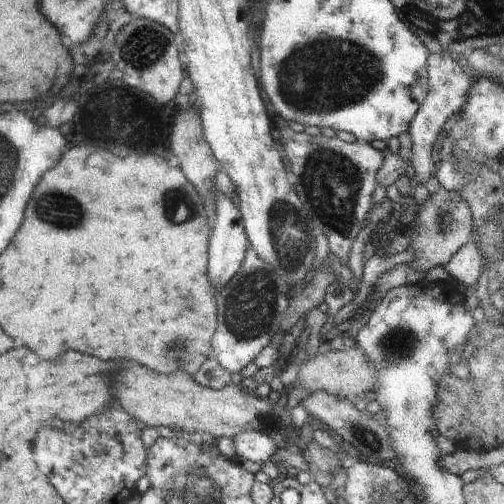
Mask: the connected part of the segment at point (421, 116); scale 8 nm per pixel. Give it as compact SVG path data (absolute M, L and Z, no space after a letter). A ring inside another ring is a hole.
M429 53L428 60L429 74L429 94L425 98L424 104L421 105L420 112L413 118L410 128L407 130L412 140L412 158L411 167L415 170L415 183L426 183L426 178L432 176L434 172L434 162L432 162L432 150L434 150L434 142L440 140L440 128L446 124L446 120L458 112L462 108L462 104L466 102L466 92L470 88L470 81L466 78L464 70L450 58L446 53Z

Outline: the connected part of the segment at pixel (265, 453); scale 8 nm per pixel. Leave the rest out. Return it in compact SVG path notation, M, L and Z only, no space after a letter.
M245 431L233 438L236 457L242 461L266 462L278 452L274 440L262 432Z

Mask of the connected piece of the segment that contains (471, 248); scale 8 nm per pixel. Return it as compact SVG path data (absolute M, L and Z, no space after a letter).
M474 242L464 245L456 256L443 266L449 276L453 276L464 286L475 286L483 271L484 258Z

